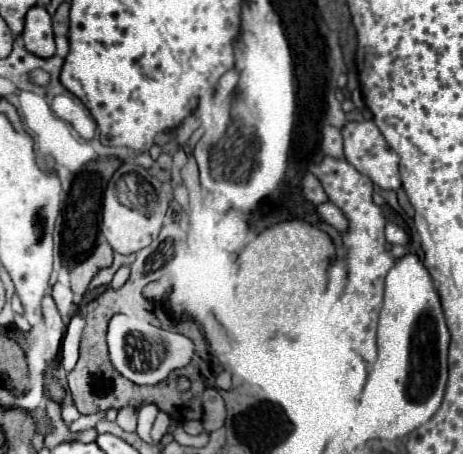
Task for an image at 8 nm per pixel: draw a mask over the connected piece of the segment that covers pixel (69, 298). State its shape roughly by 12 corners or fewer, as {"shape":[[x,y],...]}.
{"shape":[[67,281],[53,285],[55,305],[65,323],[77,307]]}

